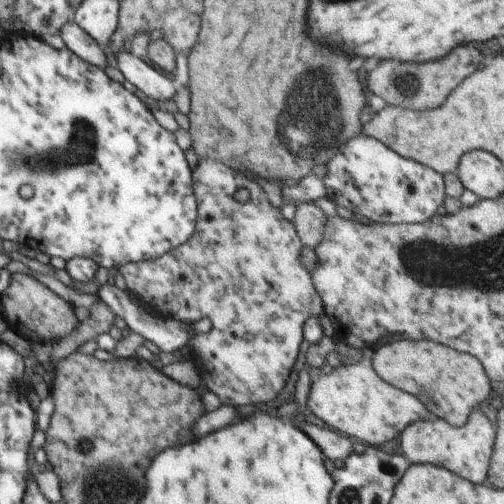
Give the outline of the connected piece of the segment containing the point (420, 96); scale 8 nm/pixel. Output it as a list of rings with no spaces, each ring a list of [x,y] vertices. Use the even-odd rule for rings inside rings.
[[[468,46],[454,48],[444,60],[428,64],[402,64],[396,60],[388,60],[368,73],[367,85],[371,92],[382,98],[387,105],[418,111],[437,109],[446,102],[450,92],[462,83],[464,78],[467,79],[479,69],[480,62],[480,52]]]

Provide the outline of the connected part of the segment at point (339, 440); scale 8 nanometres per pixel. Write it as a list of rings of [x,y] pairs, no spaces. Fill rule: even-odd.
[[[301,418],[297,419],[296,426],[306,434],[310,436],[310,440],[324,452],[324,456],[329,459],[343,460],[353,451],[352,442],[346,438],[346,435],[329,430],[327,427],[318,426],[318,424],[312,424]]]

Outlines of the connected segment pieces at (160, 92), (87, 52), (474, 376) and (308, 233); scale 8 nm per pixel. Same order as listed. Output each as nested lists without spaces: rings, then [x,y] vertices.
[[[125,51],[116,56],[117,68],[124,78],[154,100],[170,100],[177,91],[175,82],[164,76],[162,70],[156,68],[148,60],[138,58]]]
[[[70,22],[62,27],[59,34],[64,40],[66,48],[70,49],[76,56],[82,60],[88,61],[97,67],[108,66],[106,52],[102,45],[96,42],[92,36],[84,32],[76,23]]]
[[[430,339],[422,340],[394,340],[386,342],[373,352],[373,367],[380,378],[389,382],[392,386],[410,392],[438,419],[444,419],[455,427],[463,427],[467,423],[472,409],[476,409],[490,396],[490,390],[494,388],[491,378],[487,375],[483,364],[475,356],[469,355],[437,343]]]
[[[302,203],[295,211],[295,231],[304,247],[315,249],[323,239],[327,216],[315,203]]]

